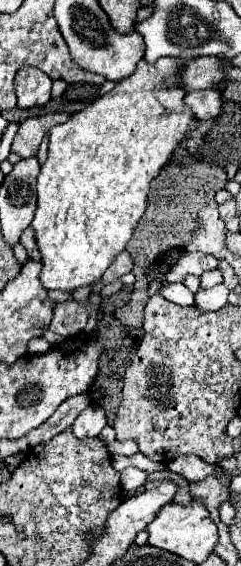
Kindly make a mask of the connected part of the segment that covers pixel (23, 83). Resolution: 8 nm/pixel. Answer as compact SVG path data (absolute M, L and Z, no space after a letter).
M26 67L16 73L16 95L18 95L18 107L28 109L36 105L46 105L50 101L50 87L52 81L48 75L44 75L38 69Z

